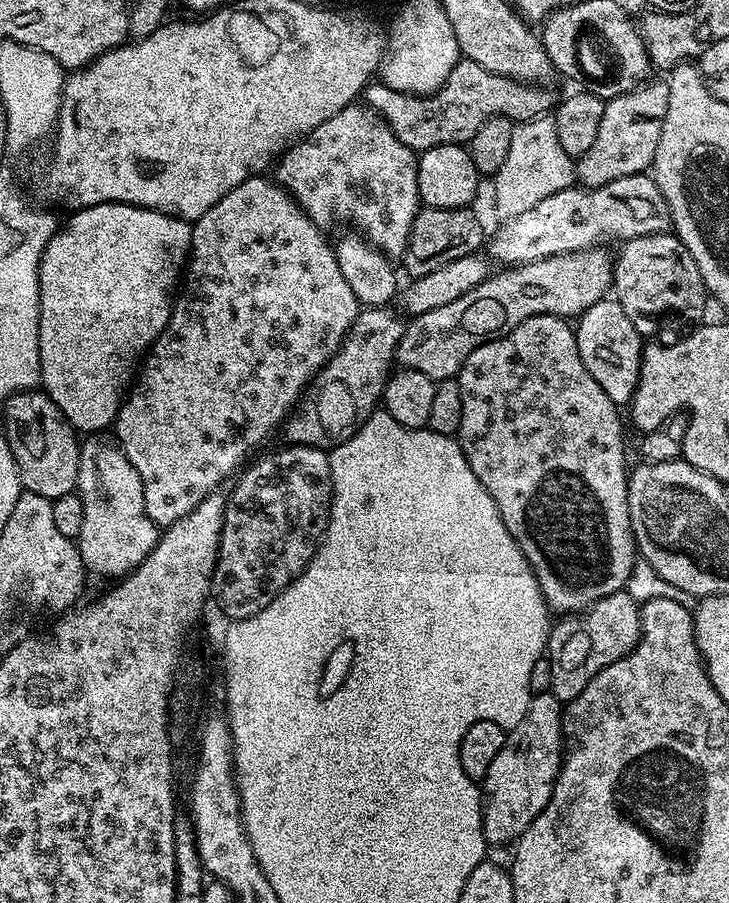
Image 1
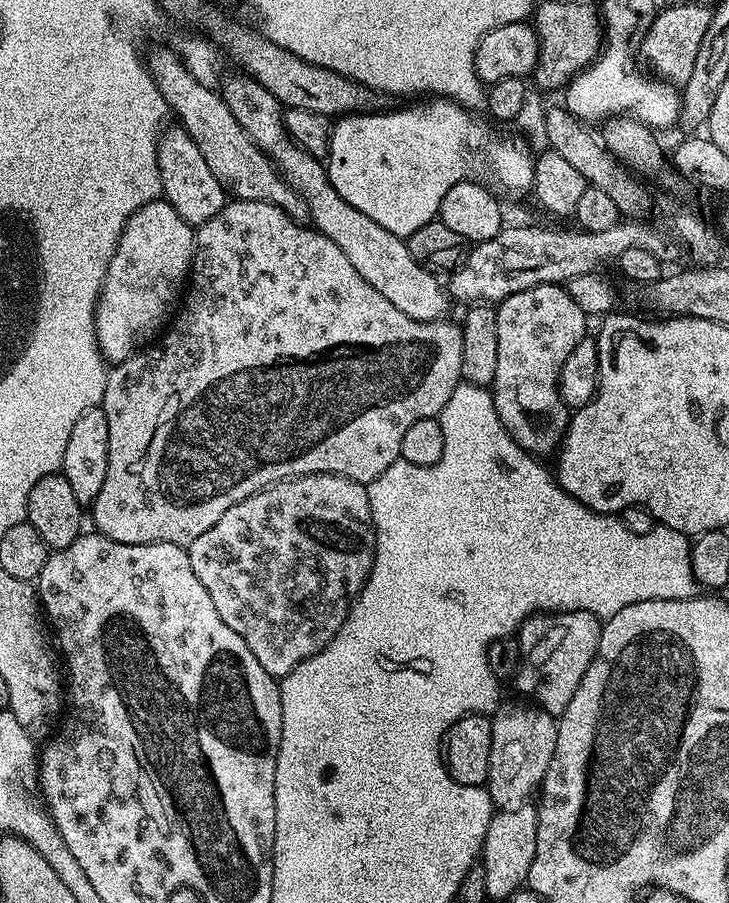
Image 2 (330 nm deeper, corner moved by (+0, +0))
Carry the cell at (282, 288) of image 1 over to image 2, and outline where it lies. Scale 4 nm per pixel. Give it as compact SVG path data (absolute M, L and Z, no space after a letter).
M229 199L222 211L210 218L210 222L195 229L194 235L196 248L192 252L186 291L167 329L169 332L165 331L147 350L141 350L115 365L106 378L102 405L106 426L110 426L106 482L102 482L102 490L98 490L98 498L94 498L90 512L96 523L95 531L114 542L190 545L198 534L206 534L206 530L210 530L210 526L214 526L214 522L218 522L230 506L242 502L242 498L250 498L250 494L258 494L270 484L289 480L291 476L329 472L367 486L391 464L400 460L406 430L422 418L439 417L446 402L450 402L450 394L454 394L462 382L460 371L464 333L459 323L451 324L448 318L415 320L402 314L398 306L386 302L386 298L382 298L382 294L378 294L378 290L374 290L374 286L370 286L370 282L366 282L366 278L350 266L350 258L346 258L346 254L342 254L330 238L293 220L278 206L270 202Z

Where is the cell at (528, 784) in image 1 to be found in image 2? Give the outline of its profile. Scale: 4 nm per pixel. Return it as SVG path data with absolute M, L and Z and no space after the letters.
M520 702L520 703L524 704L505 703L504 705L501 705L500 708L498 708L491 717L492 726L491 726L491 744L490 744L490 770L488 771L488 782L486 787L488 793L490 794L490 798L492 799L493 805L495 805L495 807L502 812L505 812L506 810L514 810L515 808L521 808L523 804L529 803L529 801L531 801L533 797L537 795L539 786L544 781L546 770L549 769L550 762L553 760L554 749L557 746L557 730L559 728L557 719L549 715L547 711L545 711L543 708L537 705L529 704L526 702Z

